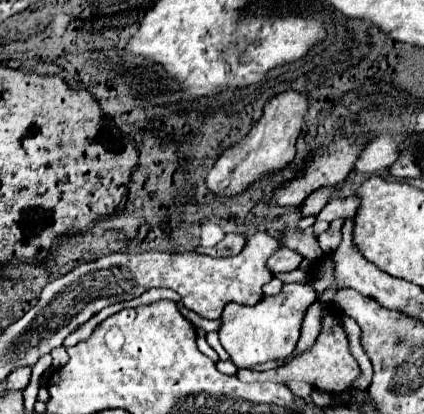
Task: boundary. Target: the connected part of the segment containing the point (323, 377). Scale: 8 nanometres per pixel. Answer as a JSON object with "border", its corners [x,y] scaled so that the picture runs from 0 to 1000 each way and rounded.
{"border":[[[785,746],[785,766],[781,771],[767,771],[757,780],[757,800],[752,800],[738,838],[729,848],[715,848],[715,853],[686,862],[672,882],[649,886],[644,896],[559,896],[559,911],[573,925],[618,920],[679,925],[686,915],[700,915],[700,920],[724,920],[729,930],[738,930],[738,935],[748,935],[757,944],[804,949],[814,935],[823,935],[828,901],[842,901],[842,891],[847,891],[837,862],[828,857],[823,824],[818,824],[818,804],[809,795],[804,771],[809,771],[804,751],[800,746]]]}

